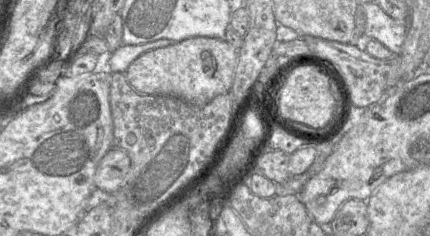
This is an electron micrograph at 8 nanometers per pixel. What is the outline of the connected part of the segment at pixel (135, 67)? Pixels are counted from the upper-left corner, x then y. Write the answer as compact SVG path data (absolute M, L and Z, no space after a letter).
M190 37L143 53L129 65L125 77L140 94L175 96L192 104L206 104L230 90L237 61L238 50L224 39Z

